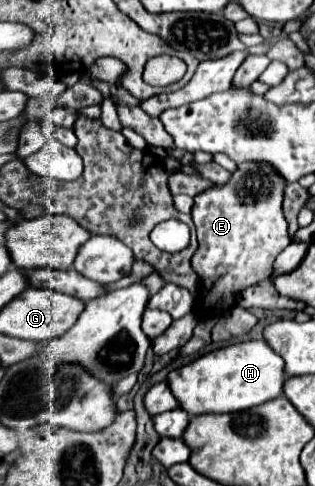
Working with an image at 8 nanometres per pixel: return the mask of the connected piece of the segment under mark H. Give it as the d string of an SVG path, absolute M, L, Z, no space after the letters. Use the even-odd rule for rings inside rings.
M242 341L210 351L194 363L170 371L166 381L170 391L176 395L180 409L190 415L202 415L232 413L262 405L282 395L286 375L284 361L264 341Z

